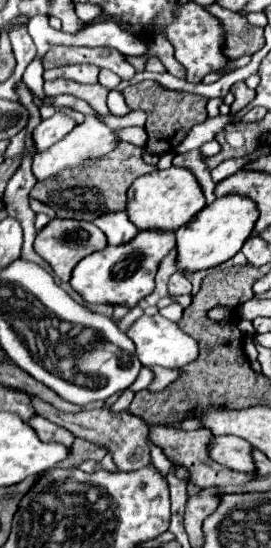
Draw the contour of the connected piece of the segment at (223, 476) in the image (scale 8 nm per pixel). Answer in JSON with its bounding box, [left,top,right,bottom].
[148,426,252,488]

